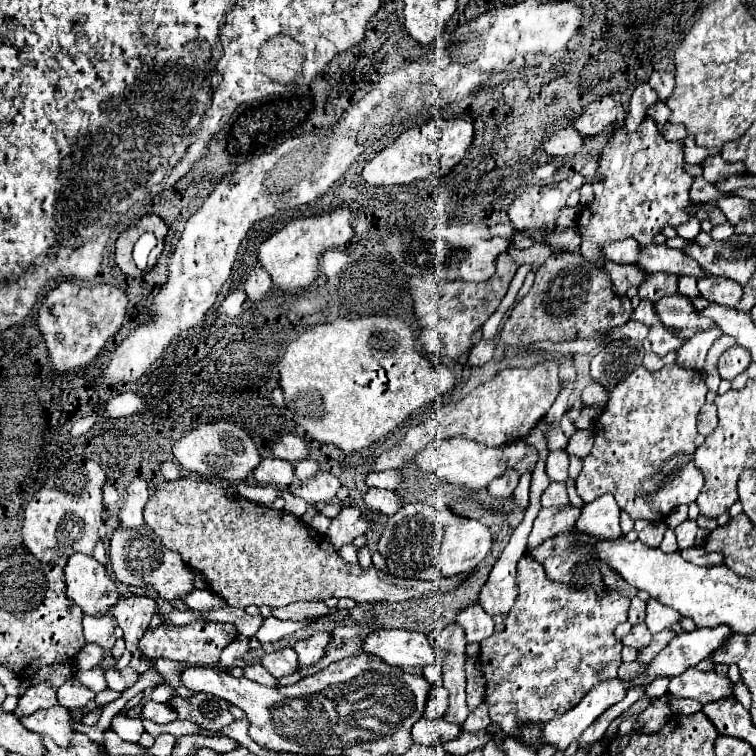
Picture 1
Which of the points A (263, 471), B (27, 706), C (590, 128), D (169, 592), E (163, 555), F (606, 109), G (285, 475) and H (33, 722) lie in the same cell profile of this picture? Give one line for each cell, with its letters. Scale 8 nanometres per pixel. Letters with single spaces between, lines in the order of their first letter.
A G
B
C F
D E
H

